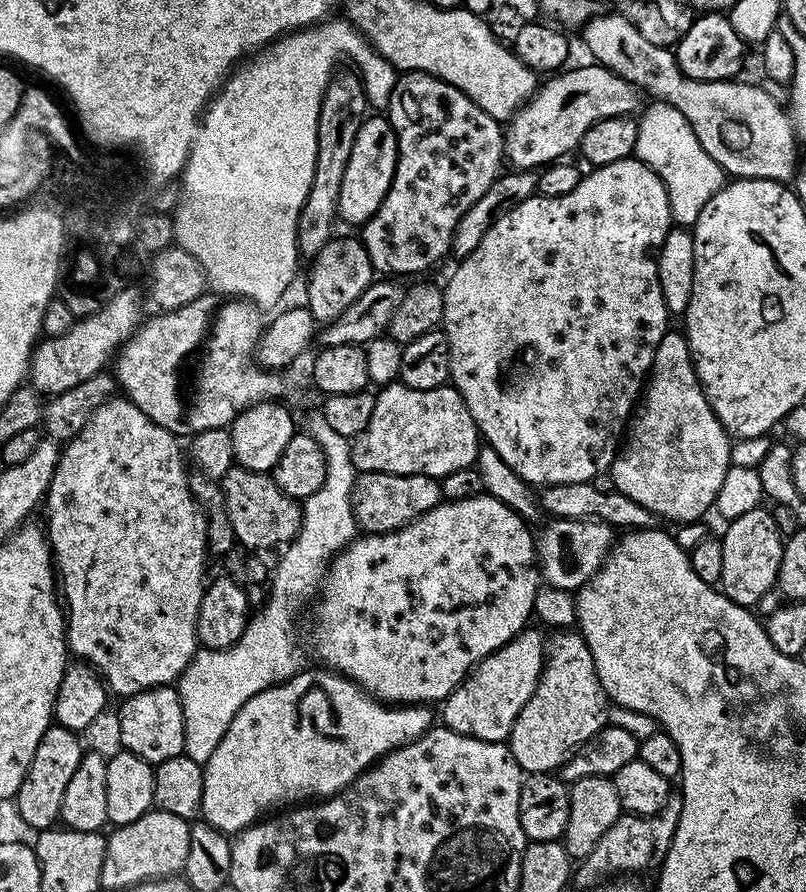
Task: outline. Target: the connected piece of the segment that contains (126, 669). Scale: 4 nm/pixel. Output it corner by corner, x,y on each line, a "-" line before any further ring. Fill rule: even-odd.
113,398
106,401
94,414
90,422
78,430
73,440
63,445
60,461
56,467
54,478
48,487
46,505
48,504
48,524
46,535
52,546
54,568
58,573
58,588
62,593
62,604
66,609
66,639
68,651
73,657
91,666
104,681
107,691
113,697
127,698
145,692
148,688
172,686
179,681
192,661
193,654
198,651
196,627
200,614
200,603
204,597
206,579
204,580
204,556
206,557
206,517
200,503
192,496
188,485
189,469
184,469
186,456
180,453
181,441
167,432
158,422
146,418
142,410
132,407
127,398

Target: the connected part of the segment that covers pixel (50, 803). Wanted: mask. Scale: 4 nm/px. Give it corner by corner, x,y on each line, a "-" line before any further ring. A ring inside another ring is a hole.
53,723
44,731
38,742
38,750
34,750
34,758
30,762
30,770
14,797
18,810
22,810
22,818
30,822
34,830
47,830
60,820
62,794
66,794
66,786
70,786
70,778
74,778
74,770
78,770
78,762
84,757
85,745
80,745
81,737

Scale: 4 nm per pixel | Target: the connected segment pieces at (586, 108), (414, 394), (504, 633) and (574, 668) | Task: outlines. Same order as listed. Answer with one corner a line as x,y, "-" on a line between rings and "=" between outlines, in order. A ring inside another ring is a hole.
589,63
581,68
569,67
545,79
548,81
545,84
543,81
507,121
503,129
504,154
510,164
512,160
513,169
539,170
555,164
572,154
568,152
575,153
579,149
582,134
586,134
594,122
611,116
632,116
641,107
642,96
636,88
600,63
=
397,382
379,389
370,426
355,436
351,444
352,464
357,473
426,474
443,478
477,463
482,437
457,388
414,390
=
491,494
471,496
465,500
449,500
434,506
417,520
412,520
393,532
374,532
357,535
341,552
332,557
328,571
318,592
320,605
316,608
316,633
312,644
316,647
316,656
325,669
347,676
360,685
370,696
392,706
432,706
447,700
448,696
468,676
468,673
481,664
487,656
506,646
519,632
529,627
533,619
536,592
542,588
542,577
538,571
534,532
529,525
510,506
504,505
=
576,630
553,631
546,640
546,655
544,657
544,671
540,673
540,681
530,694
530,702
522,706
522,714
512,727
512,733
508,735
507,745
512,749
518,766
525,774
530,772
556,772
564,761
590,739
595,732
605,727
604,715
610,709
608,695
604,687
600,685
600,679
594,666
594,658
588,649
588,643

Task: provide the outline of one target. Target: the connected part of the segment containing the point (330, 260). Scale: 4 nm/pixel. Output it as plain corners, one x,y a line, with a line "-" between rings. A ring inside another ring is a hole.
333,235
326,246
322,246
322,250
311,257
312,269
308,272
306,307
312,311
312,318
317,322
331,322
341,316
374,282
370,254
366,254
363,240
352,236

